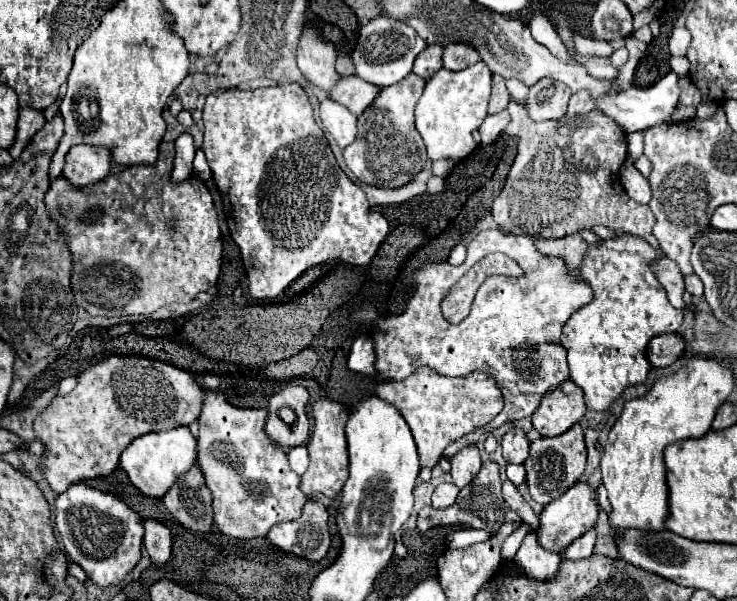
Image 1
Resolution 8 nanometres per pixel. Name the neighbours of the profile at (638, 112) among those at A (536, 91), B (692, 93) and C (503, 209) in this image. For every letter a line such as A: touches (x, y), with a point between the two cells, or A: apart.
A: touches (567, 104)
B: touches (679, 90)
C: touches (601, 112)

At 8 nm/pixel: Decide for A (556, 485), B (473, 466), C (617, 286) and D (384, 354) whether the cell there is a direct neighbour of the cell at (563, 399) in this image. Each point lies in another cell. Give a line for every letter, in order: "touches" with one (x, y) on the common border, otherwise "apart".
A: touches (561, 433)
B: apart
C: touches (581, 390)
D: touches (546, 393)

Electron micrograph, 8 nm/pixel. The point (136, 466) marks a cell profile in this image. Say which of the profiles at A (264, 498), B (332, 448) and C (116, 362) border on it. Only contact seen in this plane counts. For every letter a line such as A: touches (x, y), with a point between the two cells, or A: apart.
A: touches (197, 449)
B: apart
C: touches (147, 433)

